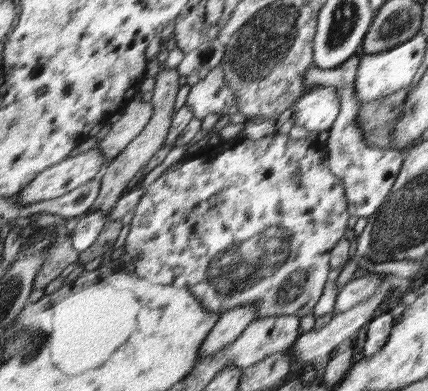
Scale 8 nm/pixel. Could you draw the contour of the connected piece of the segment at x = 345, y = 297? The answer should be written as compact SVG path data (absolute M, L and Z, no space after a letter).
M387 274L381 275L365 275L362 278L349 281L347 285L341 287L341 291L336 298L333 315L341 314L351 307L358 305L363 301L367 301L369 297L377 292L379 286L383 286L383 282Z

